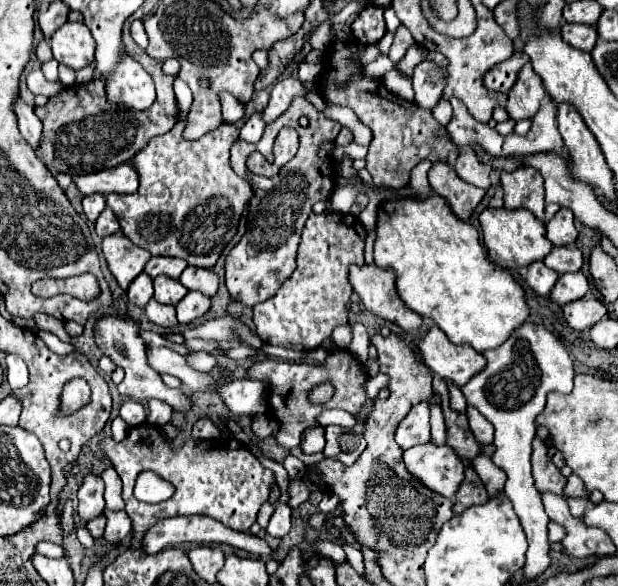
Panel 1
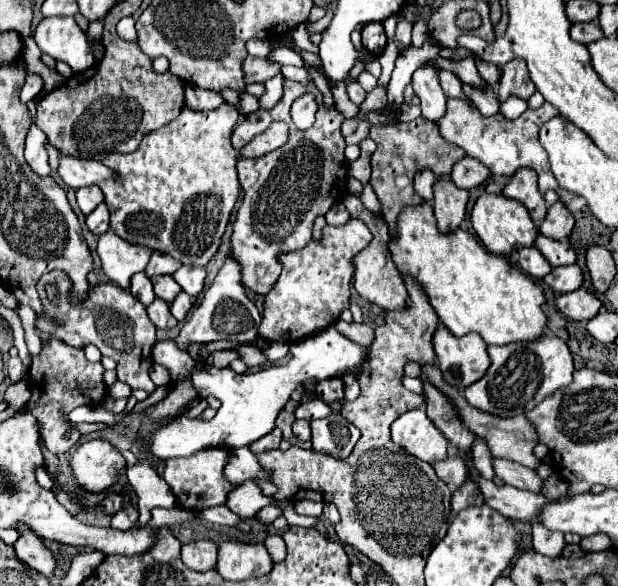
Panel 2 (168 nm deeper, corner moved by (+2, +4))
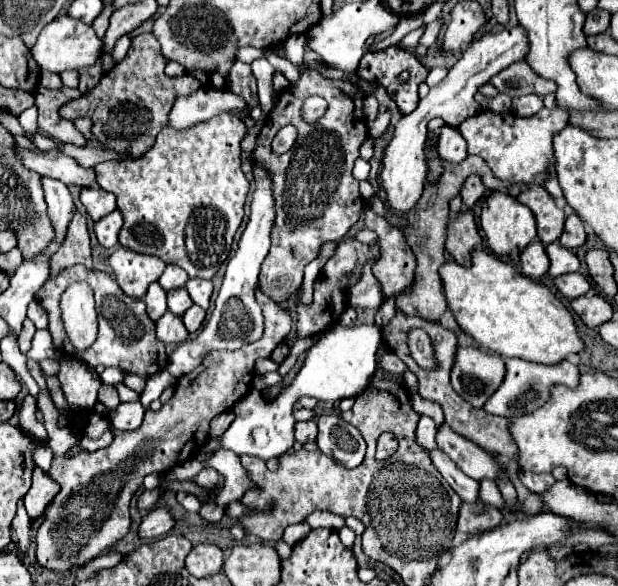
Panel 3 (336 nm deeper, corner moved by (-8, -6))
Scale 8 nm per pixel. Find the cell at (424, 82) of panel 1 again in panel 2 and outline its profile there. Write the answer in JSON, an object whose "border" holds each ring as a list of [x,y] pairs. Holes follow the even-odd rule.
{"border":[[[422,65],[420,69],[416,69],[416,73],[412,77],[414,91],[422,101],[420,103],[422,117],[432,123],[438,123],[440,117],[444,117],[444,109],[446,109],[446,97],[436,79],[438,71],[440,69],[434,65]]]}

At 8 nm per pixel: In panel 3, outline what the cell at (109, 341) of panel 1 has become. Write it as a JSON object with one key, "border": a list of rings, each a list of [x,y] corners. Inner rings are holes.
{"border":[[[70,267],[66,271],[62,271],[62,275],[58,275],[58,279],[48,281],[38,293],[36,299],[42,303],[42,307],[48,311],[50,323],[48,323],[48,331],[52,335],[54,347],[60,351],[68,351],[68,337],[66,331],[62,327],[62,319],[60,319],[60,309],[58,303],[62,291],[74,283],[74,281],[86,281],[96,297],[96,313],[98,313],[98,337],[96,341],[82,353],[82,359],[90,365],[90,367],[98,367],[98,365],[108,365],[108,367],[120,367],[124,369],[128,375],[138,375],[142,379],[152,377],[154,373],[162,371],[168,363],[168,355],[166,355],[166,345],[164,343],[182,343],[188,337],[188,331],[182,323],[182,319],[170,311],[166,311],[158,321],[156,321],[156,331],[154,331],[154,321],[148,317],[146,313],[146,303],[142,299],[132,299],[128,295],[124,295],[124,291],[118,287],[118,283],[100,271],[90,271],[86,267]]]}

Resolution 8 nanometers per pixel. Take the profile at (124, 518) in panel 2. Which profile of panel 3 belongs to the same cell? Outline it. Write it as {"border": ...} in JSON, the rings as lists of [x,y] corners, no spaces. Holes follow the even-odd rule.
{"border":[[[154,509],[142,517],[142,523],[138,527],[140,539],[154,539],[160,535],[166,535],[174,527],[174,517],[166,509]]]}

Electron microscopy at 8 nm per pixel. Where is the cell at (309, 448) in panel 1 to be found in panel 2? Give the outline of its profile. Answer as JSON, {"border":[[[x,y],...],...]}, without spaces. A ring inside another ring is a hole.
{"border":[[[296,419],[296,421],[292,423],[292,431],[294,431],[294,435],[296,435],[300,441],[308,441],[308,439],[310,439],[310,425],[308,425],[308,421],[304,421],[304,419]]]}

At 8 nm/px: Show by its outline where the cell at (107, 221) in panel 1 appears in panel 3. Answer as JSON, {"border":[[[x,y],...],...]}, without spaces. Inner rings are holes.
{"border":[[[112,211],[110,215],[102,217],[100,221],[94,223],[94,233],[98,237],[98,243],[106,249],[114,247],[118,243],[118,233],[120,233],[120,227],[122,227],[122,215],[120,211]]]}

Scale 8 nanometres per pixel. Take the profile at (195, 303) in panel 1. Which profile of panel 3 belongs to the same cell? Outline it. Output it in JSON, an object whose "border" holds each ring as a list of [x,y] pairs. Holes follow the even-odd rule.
{"border":[[[192,305],[192,307],[182,315],[182,321],[184,321],[188,333],[196,333],[196,331],[202,327],[204,315],[206,315],[206,311],[204,311],[202,307],[198,307],[198,305]]]}

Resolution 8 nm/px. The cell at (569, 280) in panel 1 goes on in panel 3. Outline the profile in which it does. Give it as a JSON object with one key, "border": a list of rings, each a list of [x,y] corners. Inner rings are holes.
{"border":[[[566,273],[566,275],[560,275],[554,279],[554,285],[556,289],[568,297],[568,299],[576,299],[576,297],[582,297],[590,291],[590,281],[582,275],[582,273]]]}

